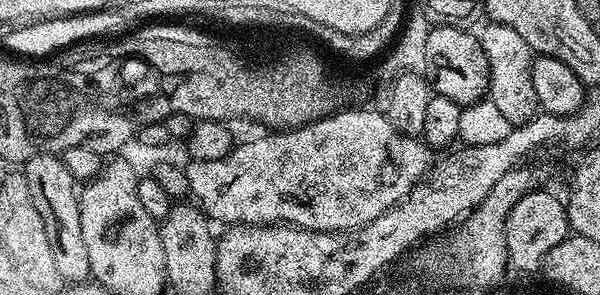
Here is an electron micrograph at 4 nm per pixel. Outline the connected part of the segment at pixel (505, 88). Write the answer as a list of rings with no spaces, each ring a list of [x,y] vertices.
[[[493,21],[487,24],[487,27],[480,31],[480,38],[490,70],[488,101],[496,105],[496,109],[500,109],[503,117],[508,117],[510,124],[526,123],[540,111],[536,92],[532,90],[532,61],[536,58],[535,52],[531,51],[528,41],[524,41],[524,37],[516,33],[516,29],[508,29],[508,25]]]

